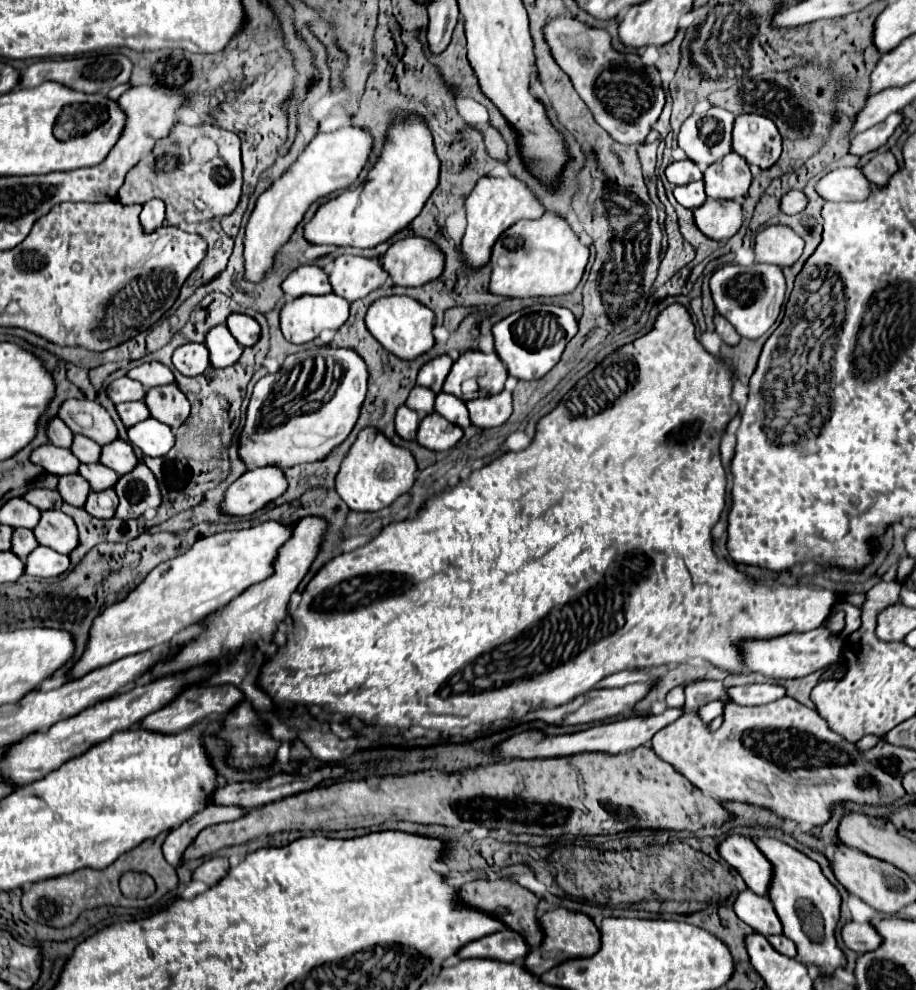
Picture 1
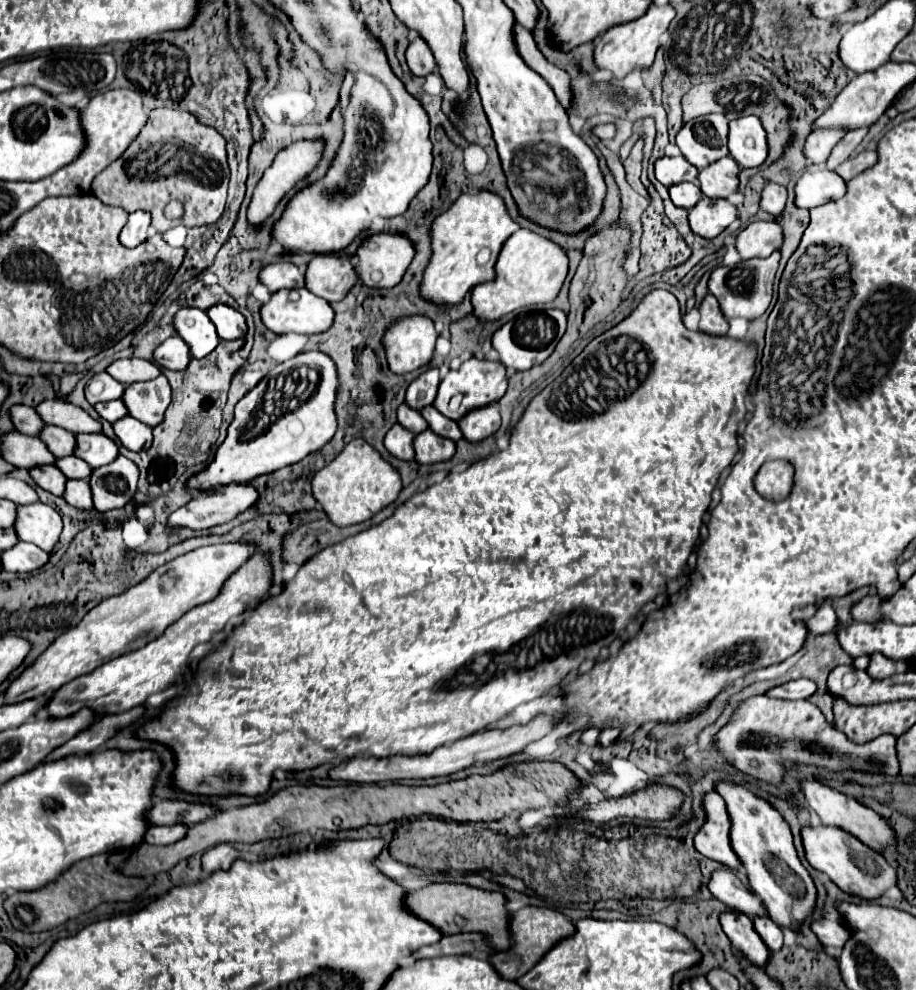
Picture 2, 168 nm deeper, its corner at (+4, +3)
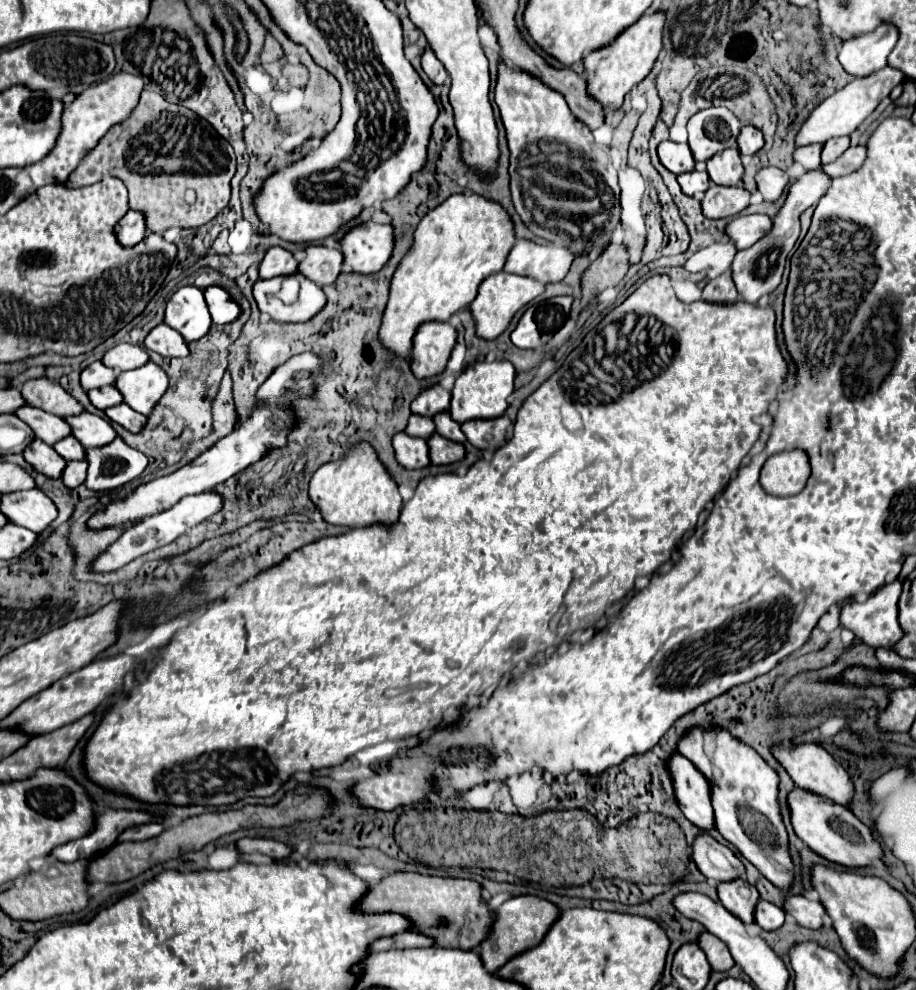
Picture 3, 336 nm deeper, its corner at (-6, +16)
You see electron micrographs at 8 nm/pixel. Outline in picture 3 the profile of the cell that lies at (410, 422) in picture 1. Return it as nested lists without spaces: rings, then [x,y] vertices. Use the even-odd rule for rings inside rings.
[[[398,432],[394,436],[394,448],[396,448],[396,458],[404,468],[424,468],[430,464],[428,458],[428,444],[426,440],[408,436],[406,432]]]

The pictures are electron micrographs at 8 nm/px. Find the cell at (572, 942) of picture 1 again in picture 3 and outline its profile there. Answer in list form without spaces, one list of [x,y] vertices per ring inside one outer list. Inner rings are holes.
[[[516,896],[508,902],[504,902],[496,912],[494,912],[494,926],[492,926],[492,934],[488,936],[488,940],[482,942],[482,962],[490,972],[498,972],[508,960],[512,960],[514,956],[532,950],[534,946],[538,946],[544,936],[548,934],[552,922],[556,922],[560,916],[560,910],[554,902],[538,898],[538,896]]]

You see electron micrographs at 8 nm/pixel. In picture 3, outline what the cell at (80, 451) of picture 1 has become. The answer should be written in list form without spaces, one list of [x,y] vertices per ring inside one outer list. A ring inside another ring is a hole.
[[[26,406],[26,408],[16,410],[16,416],[22,418],[34,430],[36,438],[44,440],[50,446],[54,446],[62,438],[70,436],[70,430],[72,430],[72,428],[68,428],[68,422],[64,418],[58,418],[56,414],[44,412],[40,408]]]

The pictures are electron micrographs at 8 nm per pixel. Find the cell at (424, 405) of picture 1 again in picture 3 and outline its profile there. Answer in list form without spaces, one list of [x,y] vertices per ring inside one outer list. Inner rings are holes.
[[[410,414],[410,420],[408,420],[408,434],[410,436],[420,436],[420,438],[430,438],[434,434],[434,424],[432,420],[428,420],[428,416],[416,416],[416,414]]]

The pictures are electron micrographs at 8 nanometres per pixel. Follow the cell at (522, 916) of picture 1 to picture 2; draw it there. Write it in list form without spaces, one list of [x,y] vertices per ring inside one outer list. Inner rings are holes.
[[[432,883],[418,891],[406,893],[404,905],[418,919],[436,927],[442,935],[456,933],[482,933],[488,945],[494,951],[510,949],[510,931],[508,931],[508,911],[504,907],[506,899],[502,893],[490,893],[468,885],[450,885],[450,883]]]

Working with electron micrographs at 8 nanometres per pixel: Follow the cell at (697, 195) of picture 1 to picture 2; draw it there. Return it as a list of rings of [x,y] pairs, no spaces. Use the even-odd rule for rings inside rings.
[[[682,183],[682,185],[670,187],[670,197],[676,207],[690,209],[702,197],[702,191],[694,183]]]

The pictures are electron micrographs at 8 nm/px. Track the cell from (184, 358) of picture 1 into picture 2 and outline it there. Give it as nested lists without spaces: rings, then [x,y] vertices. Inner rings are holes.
[[[168,337],[164,343],[156,347],[154,361],[160,367],[182,371],[190,361],[190,351],[186,349],[184,341],[180,341],[180,337]]]

